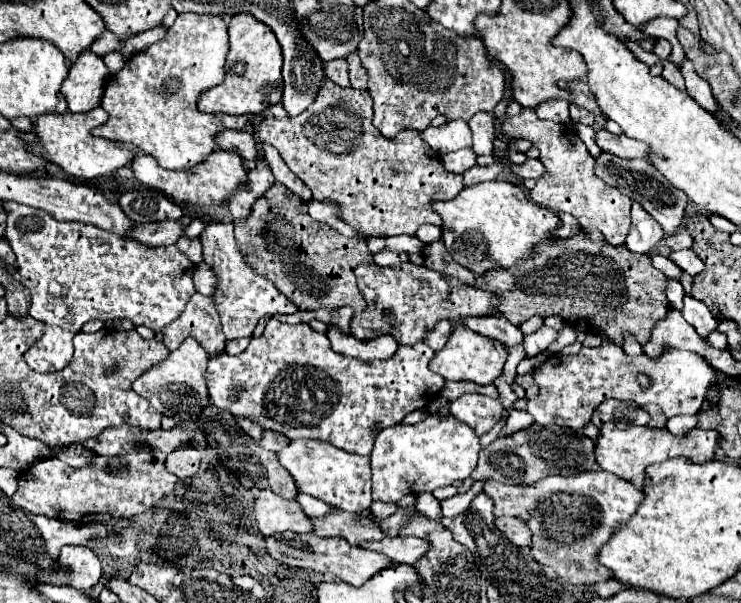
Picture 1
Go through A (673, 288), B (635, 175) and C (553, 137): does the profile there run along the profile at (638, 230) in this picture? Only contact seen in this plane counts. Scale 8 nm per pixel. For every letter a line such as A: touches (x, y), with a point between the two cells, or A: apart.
A: apart
B: touches (651, 216)
C: touches (630, 222)

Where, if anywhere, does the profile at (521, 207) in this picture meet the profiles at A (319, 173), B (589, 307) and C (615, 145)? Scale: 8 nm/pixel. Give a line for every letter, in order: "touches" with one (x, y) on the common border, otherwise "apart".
A: touches (442, 200)
B: touches (517, 260)
C: apart

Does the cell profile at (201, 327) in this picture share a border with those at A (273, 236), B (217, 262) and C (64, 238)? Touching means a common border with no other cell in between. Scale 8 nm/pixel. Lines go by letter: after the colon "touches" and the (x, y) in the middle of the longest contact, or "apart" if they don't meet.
A: apart
B: touches (219, 318)
C: touches (180, 313)

